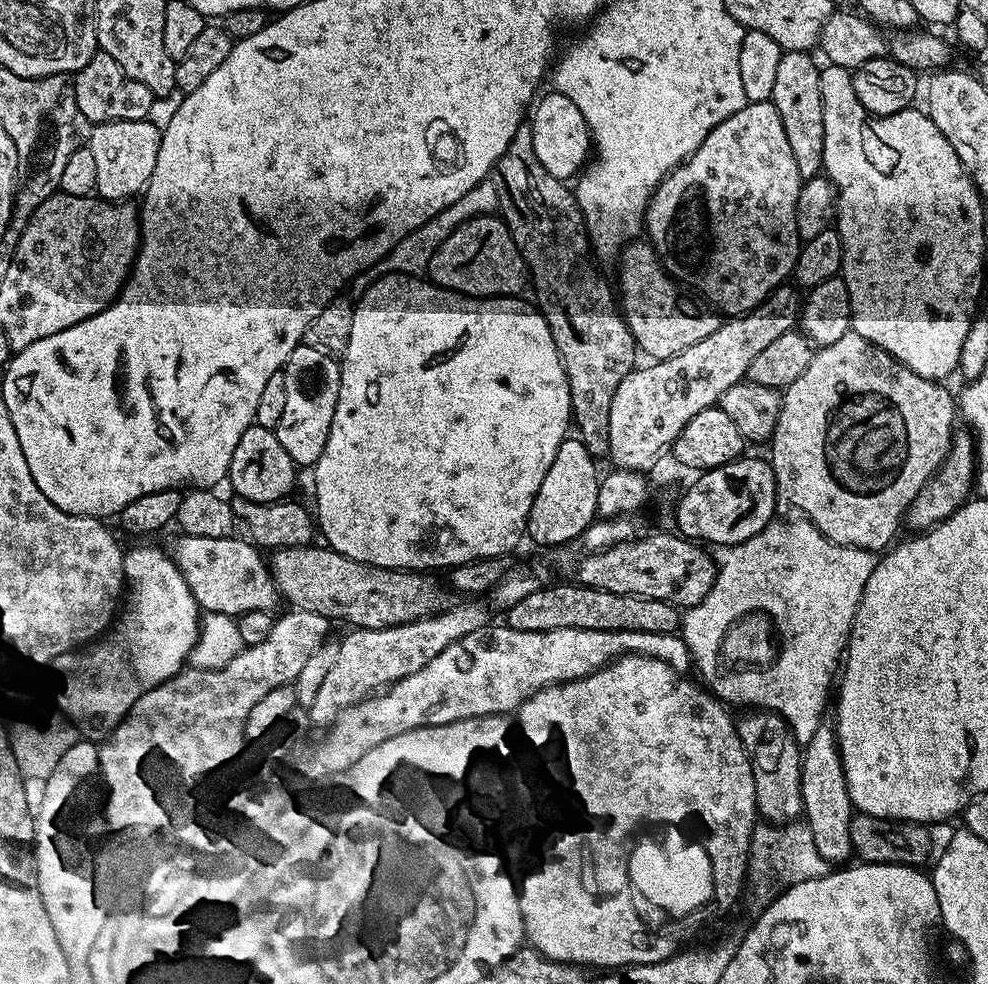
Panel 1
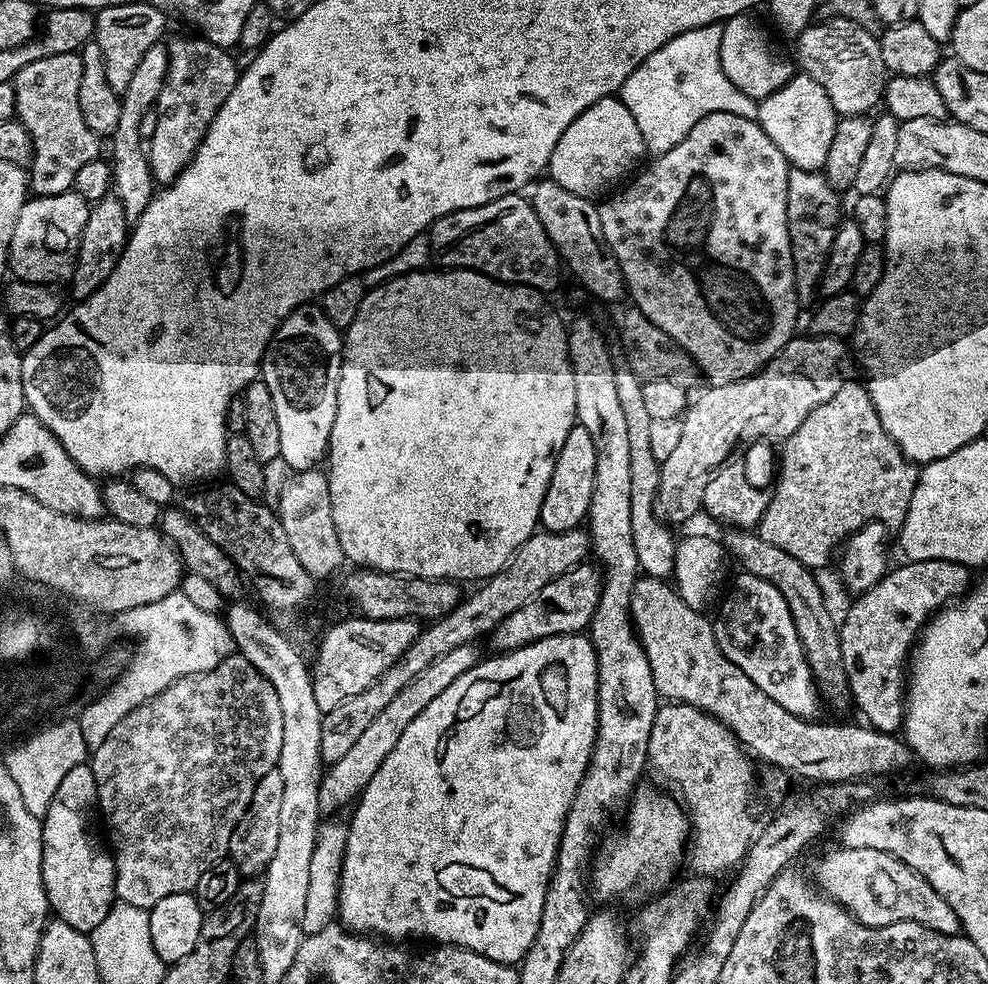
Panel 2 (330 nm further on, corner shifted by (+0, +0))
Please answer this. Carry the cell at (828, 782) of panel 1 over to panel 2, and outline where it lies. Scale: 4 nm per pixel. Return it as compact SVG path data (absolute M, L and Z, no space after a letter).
M908 560L889 567L881 580L870 590L859 593L848 608L844 620L839 621L842 666L846 670L848 685L852 691L852 704L860 707L865 721L879 732L893 734L901 731L906 707L906 661L917 643L925 624L949 602L963 597L969 591L969 565L949 560Z

